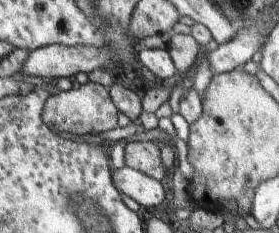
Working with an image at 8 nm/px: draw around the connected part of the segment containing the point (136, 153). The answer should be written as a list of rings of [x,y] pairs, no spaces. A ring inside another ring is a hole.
[[[131,141],[124,148],[125,165],[142,171],[160,182],[165,181],[167,170],[163,167],[161,149],[148,141]]]

